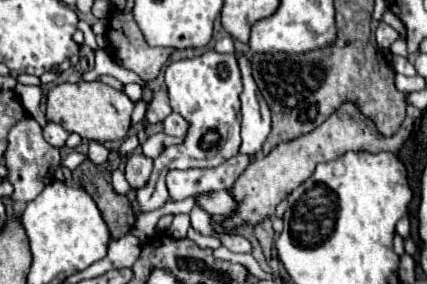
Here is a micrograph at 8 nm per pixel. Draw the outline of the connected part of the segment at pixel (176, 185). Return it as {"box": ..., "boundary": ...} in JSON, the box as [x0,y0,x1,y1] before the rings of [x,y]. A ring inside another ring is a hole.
{"box":[167,154,251,200],"boundary":[[[237,154],[217,168],[169,170],[167,172],[169,196],[171,200],[185,200],[189,196],[199,196],[201,192],[229,190],[249,162],[251,162],[251,156]]]}

